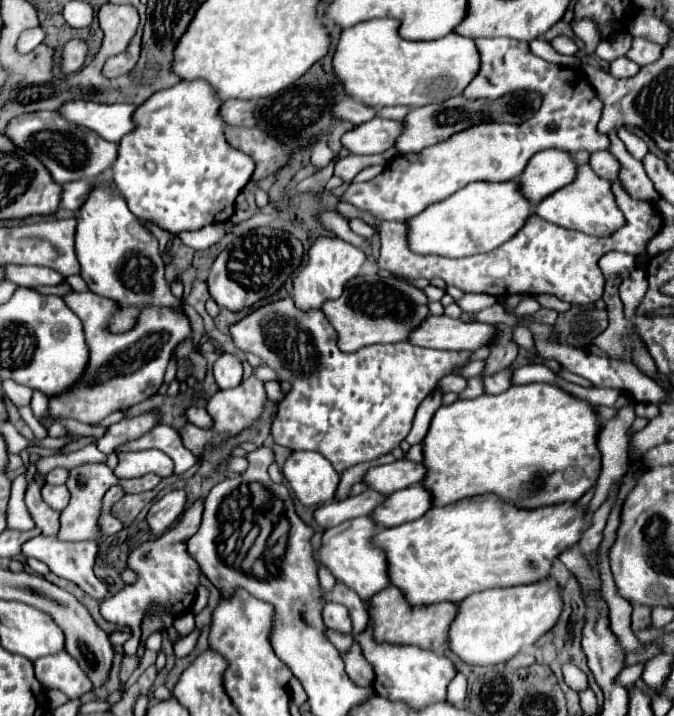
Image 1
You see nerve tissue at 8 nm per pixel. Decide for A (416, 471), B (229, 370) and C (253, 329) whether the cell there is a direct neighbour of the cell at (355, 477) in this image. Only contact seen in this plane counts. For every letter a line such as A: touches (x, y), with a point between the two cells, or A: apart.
A: touches (376, 466)
B: apart
C: touches (365, 462)

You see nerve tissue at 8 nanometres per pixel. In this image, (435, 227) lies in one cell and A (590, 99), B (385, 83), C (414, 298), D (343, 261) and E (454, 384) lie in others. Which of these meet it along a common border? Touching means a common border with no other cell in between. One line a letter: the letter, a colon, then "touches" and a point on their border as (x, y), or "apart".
A: touches (459, 190)
B: apart
C: apart
D: apart
E: apart

